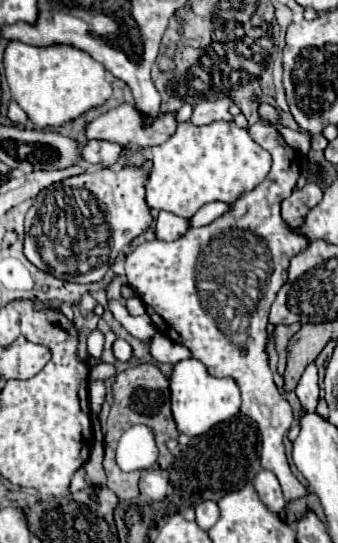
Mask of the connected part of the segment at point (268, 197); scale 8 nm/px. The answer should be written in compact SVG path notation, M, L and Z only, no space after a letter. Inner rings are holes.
M257 122L247 128L251 138L265 148L273 156L273 166L269 176L249 194L243 194L237 202L233 202L233 210L225 216L217 218L209 226L189 230L181 238L173 242L143 242L139 244L125 260L127 280L137 290L141 300L145 302L147 314L153 320L157 332L163 336L169 336L173 342L185 346L191 350L191 354L201 360L213 376L231 376L239 388L241 388L241 412L257 422L259 434L261 434L261 466L271 470L285 494L285 500L295 500L307 494L307 488L299 484L299 480L291 474L289 462L285 456L283 438L293 422L293 410L289 402L279 396L279 390L273 382L273 374L269 368L269 354L267 354L267 316L269 308L281 290L281 286L287 282L287 268L289 260L297 254L301 254L309 240L303 234L297 234L289 228L289 224L281 218L281 202L291 196L293 186L297 178L301 176L301 162L299 154L289 148L283 140L283 136L267 122ZM247 232L259 236L263 242L247 242Z

